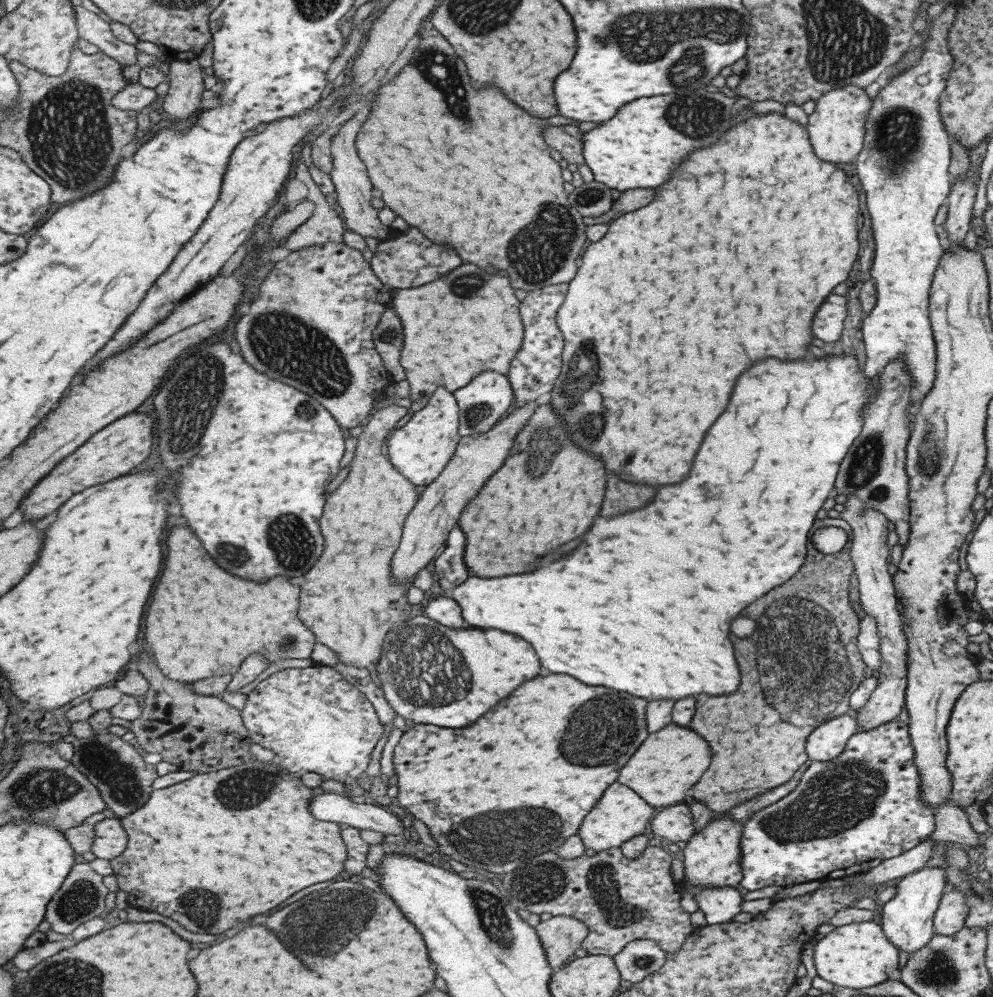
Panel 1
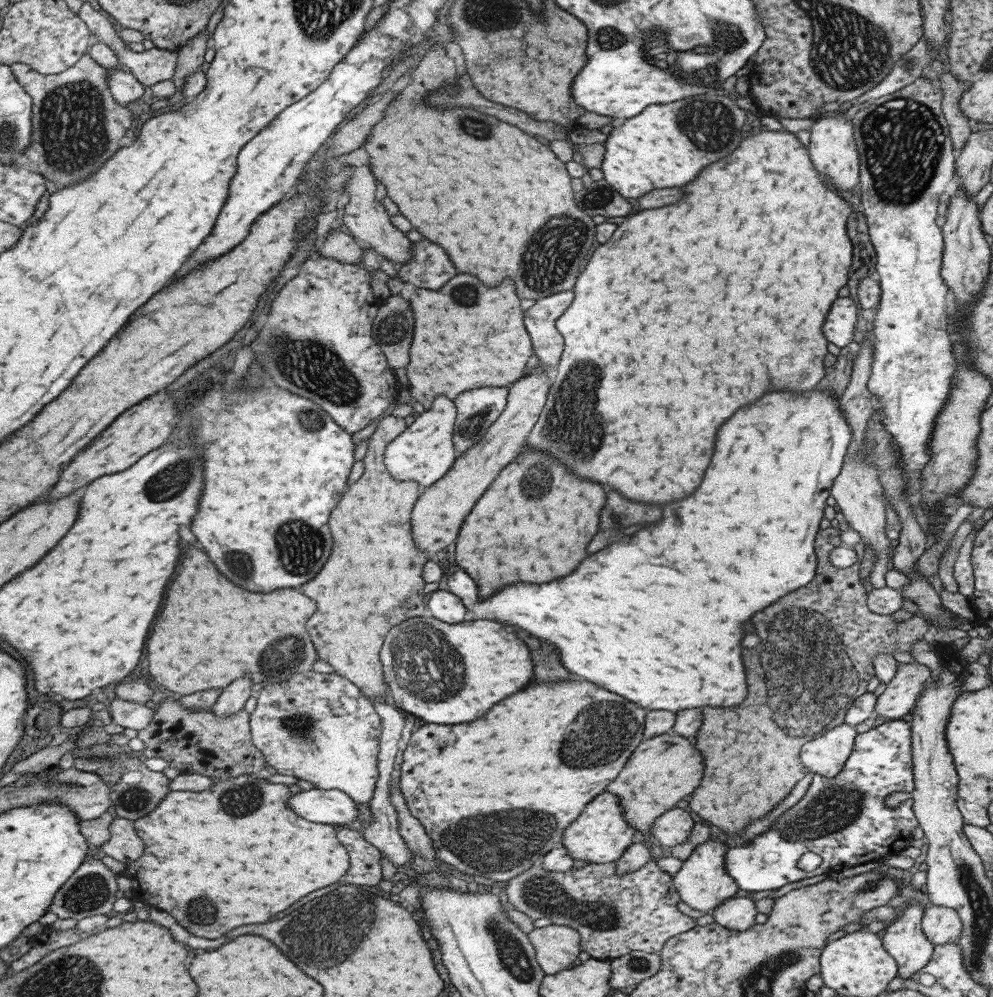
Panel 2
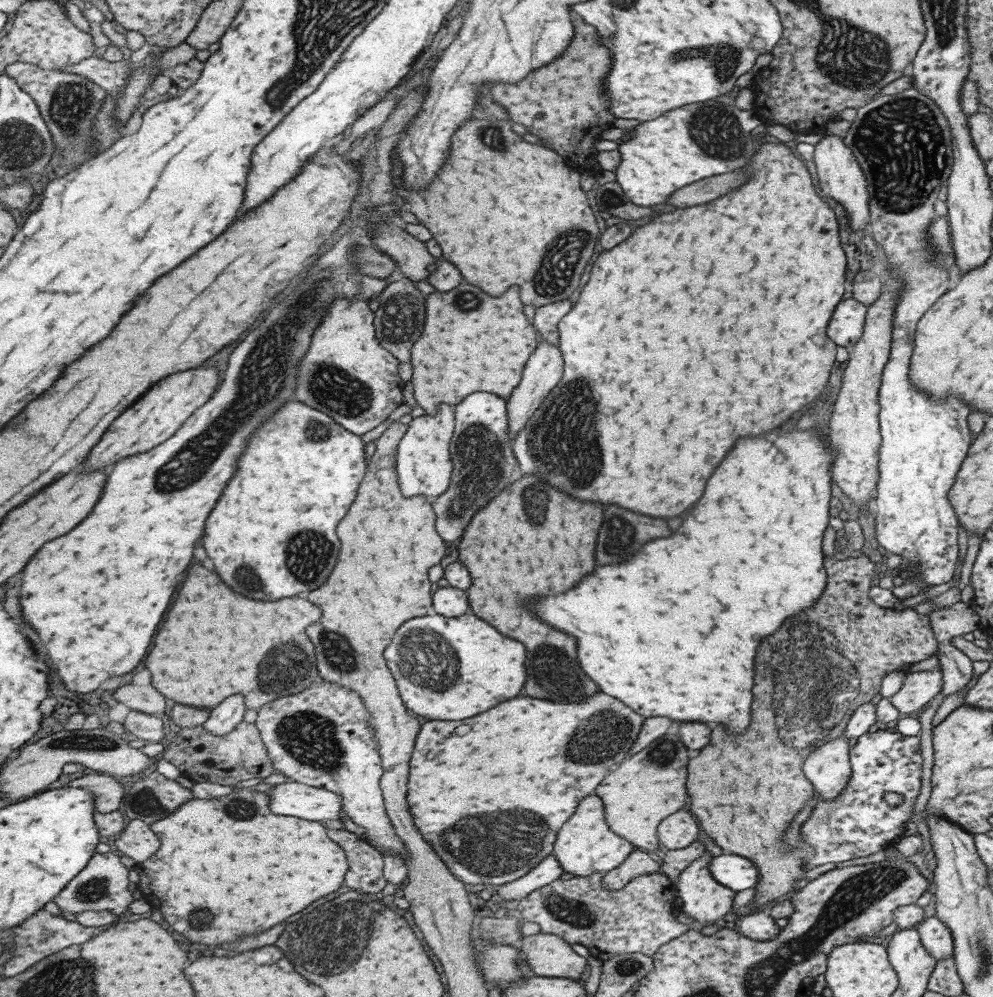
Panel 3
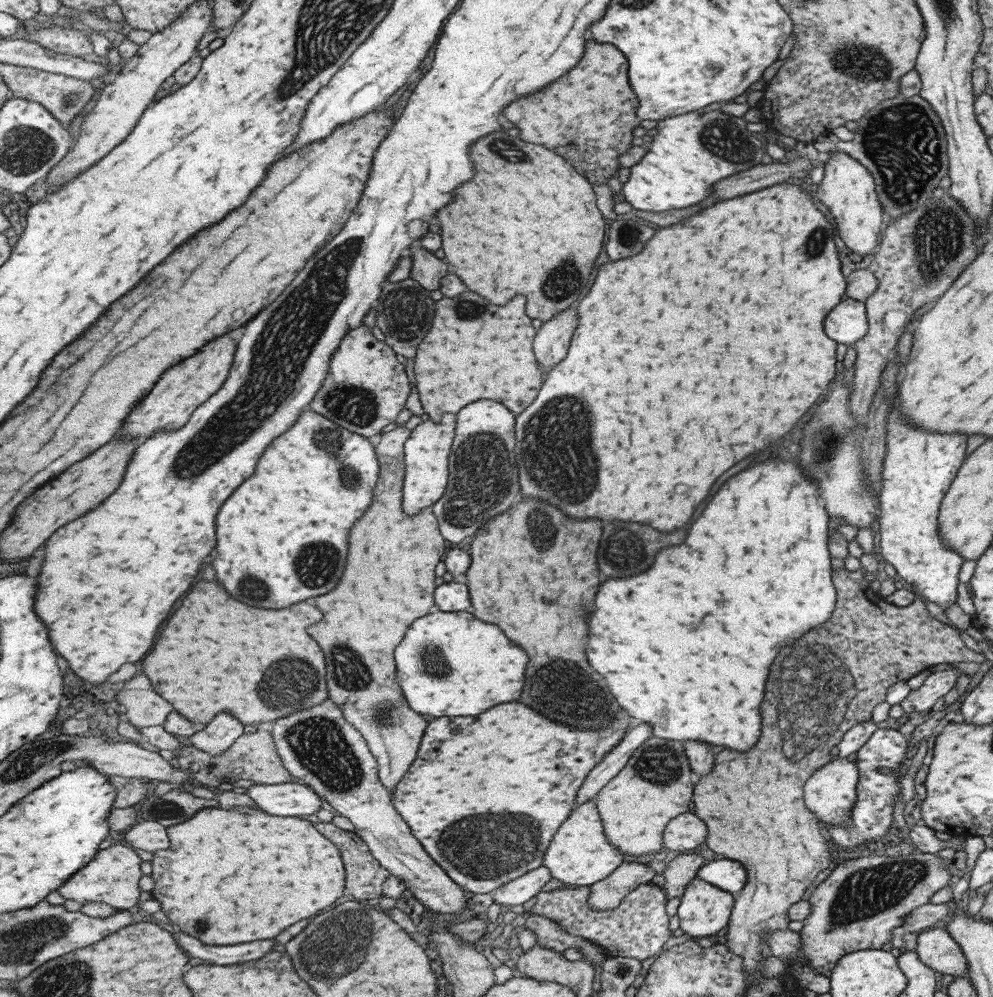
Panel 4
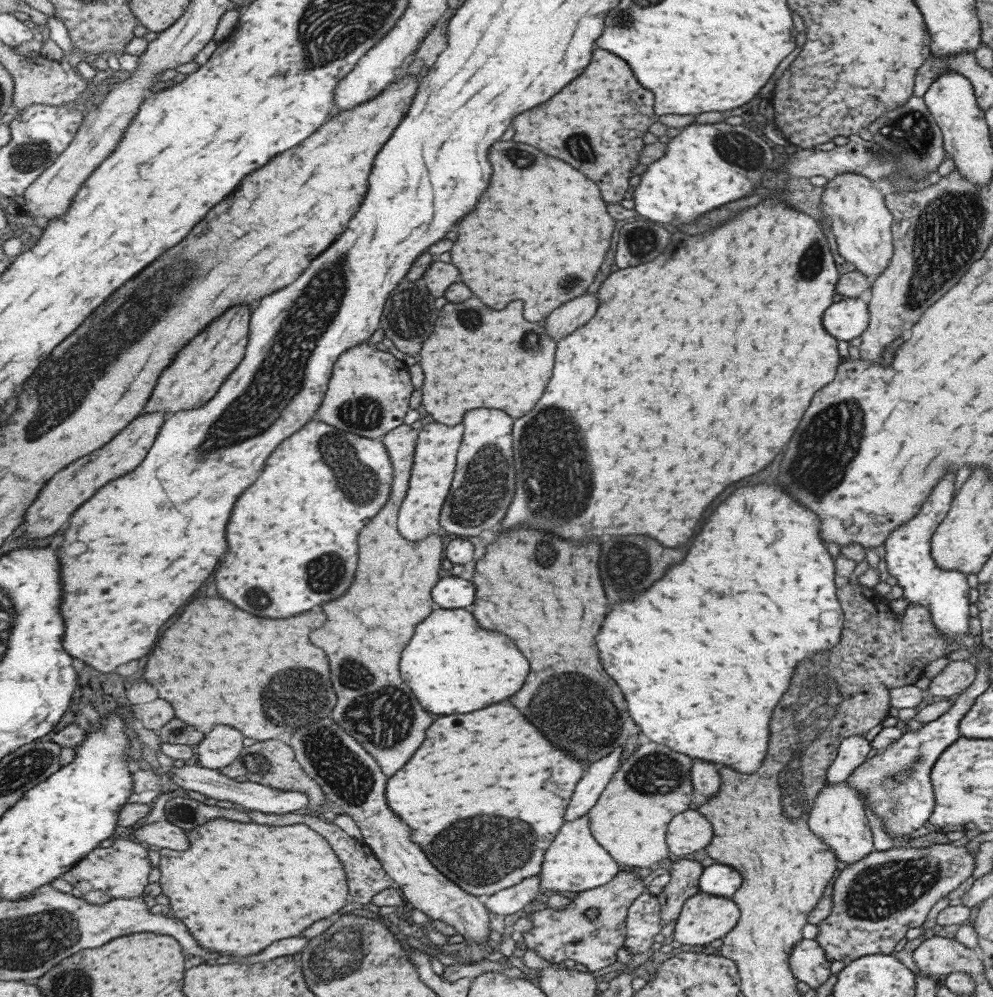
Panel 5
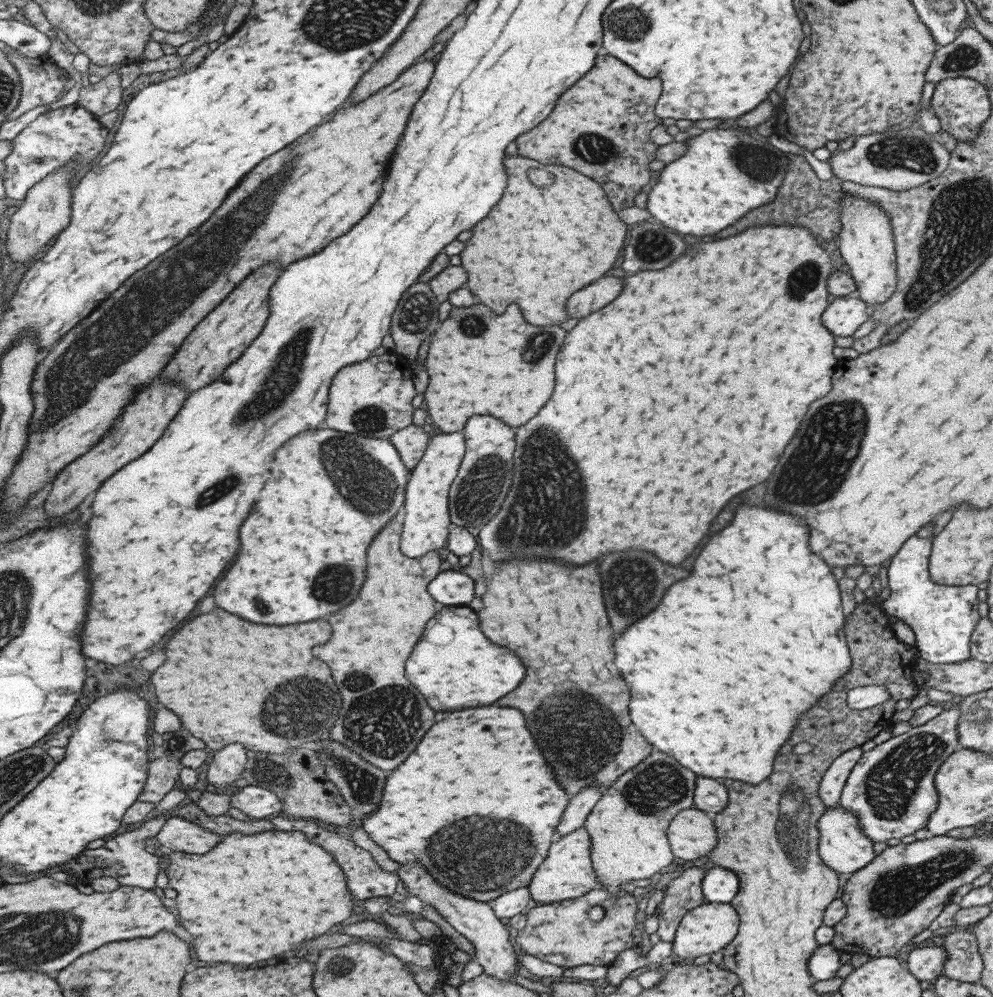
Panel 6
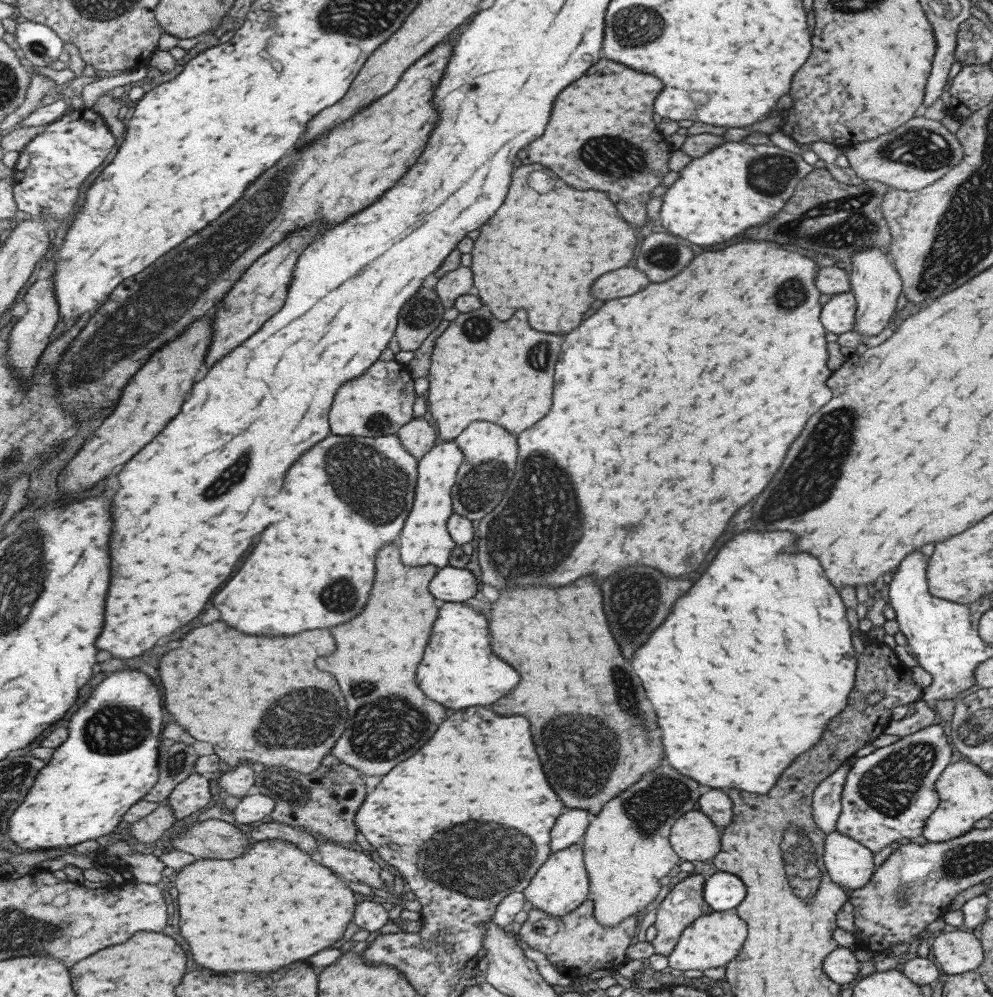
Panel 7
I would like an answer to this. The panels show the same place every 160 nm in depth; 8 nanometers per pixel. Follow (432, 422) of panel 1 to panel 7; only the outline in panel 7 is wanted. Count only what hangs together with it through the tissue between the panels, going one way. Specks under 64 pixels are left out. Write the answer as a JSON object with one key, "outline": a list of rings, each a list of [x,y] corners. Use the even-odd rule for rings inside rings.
{"outline":[[[447,440],[435,445],[420,459],[416,500],[399,538],[401,558],[409,568],[435,565],[441,570],[450,566],[451,552],[457,546],[448,529],[450,518],[454,513],[452,488],[456,484],[464,460],[464,450],[461,450],[458,442]]]}

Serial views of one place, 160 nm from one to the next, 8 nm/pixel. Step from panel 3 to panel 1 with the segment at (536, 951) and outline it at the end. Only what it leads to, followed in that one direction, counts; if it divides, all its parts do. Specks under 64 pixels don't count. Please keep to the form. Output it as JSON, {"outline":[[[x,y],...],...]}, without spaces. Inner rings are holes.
{"outline":[[[559,915],[539,921],[536,931],[548,965],[555,968],[563,966],[573,956],[573,952],[580,948],[587,927],[576,918]]]}

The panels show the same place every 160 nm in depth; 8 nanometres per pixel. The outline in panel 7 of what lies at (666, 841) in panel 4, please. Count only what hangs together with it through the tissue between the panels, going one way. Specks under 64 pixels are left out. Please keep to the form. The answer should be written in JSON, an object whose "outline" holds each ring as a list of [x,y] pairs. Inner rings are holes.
{"outline":[[[691,810],[673,822],[668,841],[683,864],[707,860],[719,850],[717,830],[705,814]]]}

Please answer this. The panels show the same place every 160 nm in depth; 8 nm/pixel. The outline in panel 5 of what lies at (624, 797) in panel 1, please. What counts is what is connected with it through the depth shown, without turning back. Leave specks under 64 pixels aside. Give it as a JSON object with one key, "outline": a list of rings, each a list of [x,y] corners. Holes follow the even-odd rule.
{"outline":[[[587,815],[564,823],[543,853],[540,872],[540,891],[574,895],[583,890],[609,882],[617,872],[619,865],[609,856],[609,853],[592,837]]]}

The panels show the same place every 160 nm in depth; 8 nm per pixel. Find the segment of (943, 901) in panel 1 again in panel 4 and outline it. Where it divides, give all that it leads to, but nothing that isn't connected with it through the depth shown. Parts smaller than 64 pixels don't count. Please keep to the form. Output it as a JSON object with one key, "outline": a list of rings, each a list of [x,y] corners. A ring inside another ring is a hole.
{"outline":[[[945,928],[919,932],[914,950],[919,960],[934,971],[955,975],[956,978],[966,976],[963,953]]]}

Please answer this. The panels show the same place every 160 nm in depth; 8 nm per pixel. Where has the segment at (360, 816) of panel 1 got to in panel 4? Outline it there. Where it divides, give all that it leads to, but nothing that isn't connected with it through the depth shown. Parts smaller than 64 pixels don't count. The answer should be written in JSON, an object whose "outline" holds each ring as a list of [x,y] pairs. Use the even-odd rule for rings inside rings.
{"outline":[[[303,782],[255,784],[247,789],[255,805],[275,816],[295,816],[313,819],[323,808],[323,797]]]}

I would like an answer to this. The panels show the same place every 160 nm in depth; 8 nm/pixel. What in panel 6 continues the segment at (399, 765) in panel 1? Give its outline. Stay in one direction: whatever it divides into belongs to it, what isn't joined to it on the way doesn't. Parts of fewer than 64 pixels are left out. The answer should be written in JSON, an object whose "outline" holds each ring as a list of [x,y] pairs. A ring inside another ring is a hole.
{"outline":[[[483,706],[483,708],[453,712],[447,720],[437,722],[437,726],[433,726],[433,730],[429,730],[429,734],[423,738],[421,746],[409,756],[409,762],[405,762],[405,766],[399,766],[389,776],[389,782],[387,782],[387,788],[385,788],[385,802],[381,804],[381,810],[370,814],[367,819],[362,820],[362,823],[364,829],[373,837],[373,840],[379,846],[382,846],[390,854],[390,857],[399,864],[421,861],[428,868],[428,871],[446,887],[465,895],[467,898],[474,898],[479,902],[487,903],[495,897],[499,897],[500,894],[528,886],[535,875],[536,869],[539,868],[541,861],[548,854],[549,845],[556,837],[556,826],[559,824],[568,799],[568,794],[562,789],[562,786],[557,784],[551,768],[545,764],[539,748],[535,746],[531,734],[527,732],[523,716],[519,714],[519,710]]]}

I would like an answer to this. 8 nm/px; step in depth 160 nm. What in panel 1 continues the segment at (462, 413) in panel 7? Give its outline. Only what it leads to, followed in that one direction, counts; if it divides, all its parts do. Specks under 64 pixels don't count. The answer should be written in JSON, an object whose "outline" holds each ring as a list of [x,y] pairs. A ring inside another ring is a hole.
{"outline":[[[463,264],[447,276],[419,288],[399,290],[395,296],[395,312],[405,326],[401,364],[413,386],[409,409],[416,413],[427,406],[439,386],[449,386],[454,393],[483,370],[497,370],[507,376],[509,362],[523,338],[517,304],[507,276],[503,272],[489,274],[477,264]],[[455,312],[465,320],[455,320]]]}

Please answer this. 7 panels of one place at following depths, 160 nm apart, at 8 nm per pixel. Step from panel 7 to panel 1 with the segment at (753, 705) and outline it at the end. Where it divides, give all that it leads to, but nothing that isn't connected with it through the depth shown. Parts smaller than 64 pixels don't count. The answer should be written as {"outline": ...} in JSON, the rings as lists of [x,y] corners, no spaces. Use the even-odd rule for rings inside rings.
{"outline":[[[832,355],[827,358],[803,358],[795,362],[785,362],[777,358],[765,358],[747,368],[741,378],[737,378],[733,392],[729,396],[727,408],[713,422],[713,426],[705,432],[705,438],[693,458],[691,470],[683,482],[661,486],[653,496],[653,502],[643,506],[641,510],[603,518],[597,516],[589,530],[579,538],[581,546],[575,546],[569,554],[561,556],[557,562],[547,566],[539,566],[527,574],[513,574],[509,578],[485,578],[477,584],[477,578],[469,578],[452,592],[452,597],[459,602],[467,624],[475,628],[499,628],[509,634],[517,634],[525,638],[537,650],[537,658],[541,658],[541,666],[553,674],[569,674],[587,686],[605,686],[619,692],[629,692],[633,696],[645,700],[661,700],[669,698],[679,700],[695,694],[729,694],[733,692],[741,680],[737,672],[737,664],[733,658],[733,648],[729,642],[729,624],[735,618],[733,614],[741,612],[749,602],[769,592],[773,586],[783,584],[793,574],[797,574],[805,556],[809,542],[809,528],[813,529],[815,513],[829,490],[833,487],[839,463],[845,456],[849,445],[859,434],[862,423],[862,408],[871,402],[876,394],[877,376],[869,378],[859,370],[857,359],[852,355]]]}

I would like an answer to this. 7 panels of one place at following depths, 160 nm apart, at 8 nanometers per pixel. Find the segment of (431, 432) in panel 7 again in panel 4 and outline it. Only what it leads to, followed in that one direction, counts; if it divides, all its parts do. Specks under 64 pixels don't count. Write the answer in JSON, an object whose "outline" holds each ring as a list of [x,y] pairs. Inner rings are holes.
{"outline":[[[405,425],[397,426],[396,428],[390,430],[389,432],[380,435],[379,438],[375,441],[376,445],[376,453],[378,458],[380,459],[380,477],[378,485],[374,490],[375,498],[373,498],[373,506],[365,512],[365,516],[357,522],[357,526],[353,526],[353,534],[351,534],[351,544],[349,544],[349,560],[347,560],[347,574],[343,574],[343,578],[341,578],[341,582],[339,582],[339,586],[337,586],[337,590],[333,590],[333,592],[329,592],[329,594],[323,594],[323,596],[319,596],[319,598],[315,598],[317,600],[317,606],[321,606],[321,610],[325,612],[325,618],[323,618],[323,622],[319,622],[319,624],[315,624],[315,626],[311,626],[309,628],[309,634],[313,634],[313,638],[317,638],[317,642],[321,642],[321,648],[325,650],[325,660],[329,662],[329,694],[330,699],[333,702],[341,702],[342,709],[344,710],[345,718],[349,718],[349,722],[353,723],[353,726],[357,727],[357,730],[360,730],[364,737],[367,739],[369,748],[372,750],[372,753],[376,755],[380,763],[380,780],[385,782],[385,786],[391,790],[391,792],[395,792],[395,788],[397,788],[397,784],[401,782],[401,778],[407,774],[407,770],[411,768],[409,764],[411,762],[415,762],[417,760],[417,750],[419,750],[419,746],[421,746],[421,738],[423,738],[423,734],[425,734],[425,728],[427,728],[427,718],[423,718],[421,714],[417,714],[415,710],[411,710],[409,708],[409,704],[407,704],[407,700],[405,700],[405,696],[403,696],[403,690],[401,690],[401,686],[397,684],[397,674],[395,674],[395,648],[401,644],[401,640],[403,640],[403,636],[405,636],[405,632],[407,632],[407,628],[417,620],[417,618],[421,618],[421,616],[427,616],[427,614],[433,614],[433,612],[438,612],[439,608],[436,604],[435,592],[437,590],[437,576],[435,576],[435,568],[437,568],[437,564],[443,560],[441,556],[443,554],[447,554],[449,551],[447,550],[447,540],[440,531],[440,522],[437,518],[437,515],[434,513],[434,509],[432,507],[423,509],[419,511],[417,514],[408,515],[408,512],[404,509],[404,482],[406,477],[406,462],[405,462],[405,443],[409,440],[409,437],[412,436],[412,430],[406,428]]]}

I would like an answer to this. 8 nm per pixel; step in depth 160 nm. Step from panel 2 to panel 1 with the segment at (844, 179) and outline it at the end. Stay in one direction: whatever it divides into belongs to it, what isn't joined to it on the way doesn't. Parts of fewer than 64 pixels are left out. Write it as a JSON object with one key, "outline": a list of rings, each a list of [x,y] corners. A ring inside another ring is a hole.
{"outline":[[[843,86],[842,89],[827,90],[814,102],[814,109],[808,115],[806,131],[813,152],[817,158],[833,164],[849,164],[861,150],[866,116],[871,110],[872,100],[857,86]]]}

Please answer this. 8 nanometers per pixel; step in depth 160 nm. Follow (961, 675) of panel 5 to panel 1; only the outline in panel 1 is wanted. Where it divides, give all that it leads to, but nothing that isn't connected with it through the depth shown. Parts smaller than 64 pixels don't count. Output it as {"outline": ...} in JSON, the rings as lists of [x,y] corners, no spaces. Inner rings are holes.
{"outline":[[[848,494],[839,500],[845,506],[840,517],[850,526],[851,548],[849,557],[853,563],[853,573],[857,577],[859,604],[863,614],[870,616],[876,624],[878,635],[878,651],[880,654],[879,672],[875,688],[871,691],[869,698],[856,710],[854,721],[857,723],[858,731],[867,732],[876,726],[893,721],[904,705],[904,690],[906,687],[906,638],[902,631],[902,620],[895,610],[896,598],[892,576],[887,572],[887,564],[890,558],[890,549],[886,546],[887,522],[888,520],[876,510],[866,508],[864,504],[852,494]]]}

